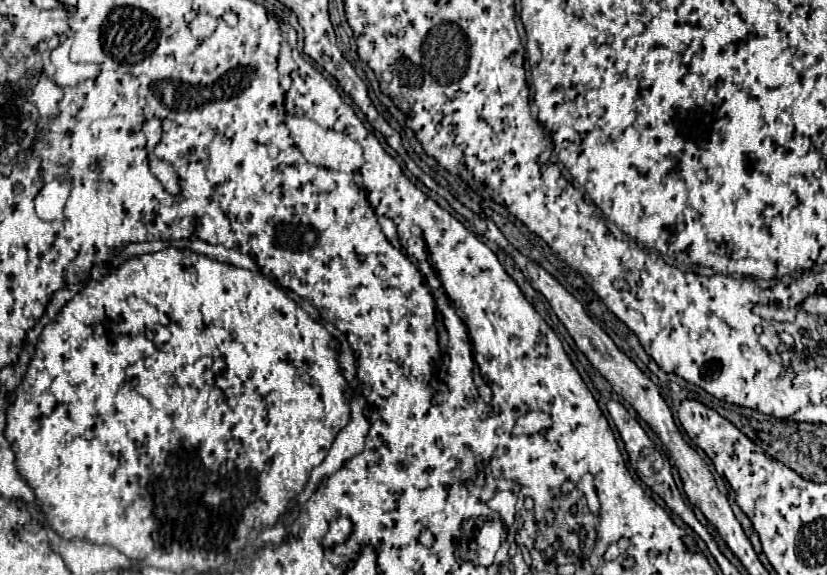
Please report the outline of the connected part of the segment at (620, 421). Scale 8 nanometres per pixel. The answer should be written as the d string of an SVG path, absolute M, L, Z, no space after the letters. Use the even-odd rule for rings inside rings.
M615 400L607 402L607 410L609 410L609 414L611 414L611 418L613 418L613 422L615 422L615 426L617 426L619 434L623 438L623 442L625 442L625 450L629 454L629 462L635 464L639 452L647 448L647 438L643 438L641 424L635 418L629 416L629 412L625 410L623 404L619 404Z

